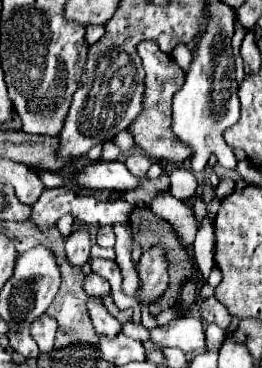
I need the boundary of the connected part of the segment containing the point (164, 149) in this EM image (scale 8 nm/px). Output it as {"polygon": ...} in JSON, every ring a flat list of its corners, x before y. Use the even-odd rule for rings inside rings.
{"polygon":[[145,40,139,44,139,56,143,60,143,68,147,72,147,90,145,90,145,108,143,108,143,114,139,118,135,118,135,122,129,126,129,130,133,132,135,136,135,144,147,154,147,156,153,156,153,158,163,158,163,162,185,162,185,158,189,160,191,158,191,148,181,142,173,130,171,130,171,120,173,120,173,108,171,108,171,102,173,102,173,94,183,86,185,82,185,72,179,68,179,64,167,56,165,52,159,50,159,46,151,40]]}

